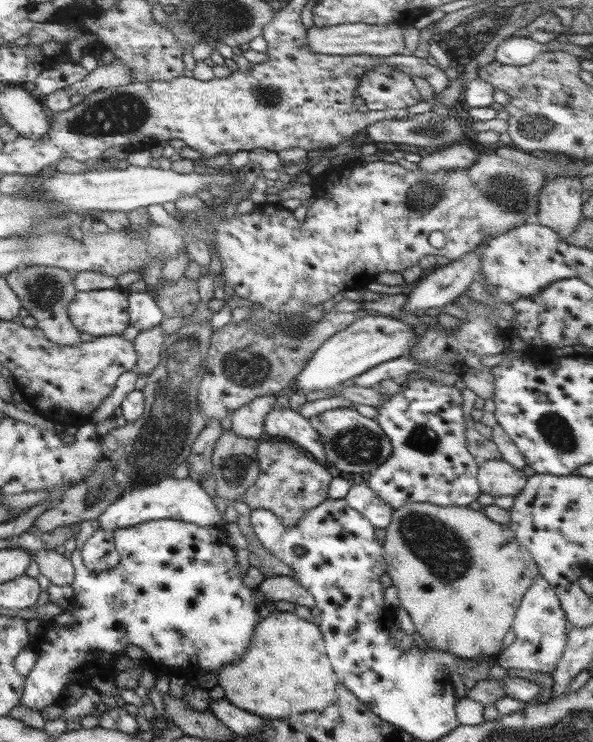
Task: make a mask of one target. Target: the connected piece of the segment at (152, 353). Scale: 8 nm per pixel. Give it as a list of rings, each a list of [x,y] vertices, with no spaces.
[[[157,324],[157,326],[151,326],[149,330],[141,330],[132,340],[137,354],[133,369],[140,375],[149,375],[149,372],[159,364],[161,345],[165,336],[165,332],[161,330],[161,324]]]

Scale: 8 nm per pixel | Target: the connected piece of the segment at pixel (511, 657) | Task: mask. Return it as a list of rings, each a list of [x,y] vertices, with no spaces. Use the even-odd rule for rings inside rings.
[[[538,574],[533,585],[523,593],[513,623],[510,626],[510,631],[515,634],[515,640],[494,657],[495,663],[504,669],[519,668],[521,670],[531,670],[531,672],[551,674],[564,652],[567,628],[568,623],[561,611],[554,590]]]

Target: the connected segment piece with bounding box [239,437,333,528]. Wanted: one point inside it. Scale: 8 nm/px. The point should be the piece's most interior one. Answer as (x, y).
(288, 484)

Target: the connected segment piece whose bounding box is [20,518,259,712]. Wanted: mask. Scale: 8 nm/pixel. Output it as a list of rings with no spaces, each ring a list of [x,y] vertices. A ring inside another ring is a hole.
[[[165,518],[163,520],[149,520],[147,522],[141,522],[141,524],[128,527],[117,527],[115,530],[112,530],[111,533],[114,540],[114,547],[116,548],[120,559],[117,561],[117,565],[115,565],[115,567],[95,574],[84,568],[80,552],[85,540],[91,536],[92,531],[100,528],[99,522],[97,522],[97,520],[83,520],[77,523],[77,525],[79,530],[74,536],[75,548],[69,556],[71,566],[74,569],[74,580],[70,583],[70,586],[73,589],[73,595],[69,607],[66,609],[66,612],[70,617],[70,622],[63,627],[53,626],[51,624],[46,625],[43,634],[36,642],[35,665],[33,665],[31,671],[24,676],[24,687],[20,698],[20,704],[22,706],[39,712],[45,707],[49,707],[49,705],[59,700],[61,691],[65,688],[65,686],[70,683],[75,683],[75,680],[79,680],[81,672],[85,674],[85,670],[87,670],[87,668],[85,668],[85,666],[87,666],[87,658],[91,660],[91,656],[93,656],[93,674],[89,674],[89,672],[87,672],[87,676],[92,677],[95,675],[95,672],[97,672],[97,666],[99,666],[101,662],[103,662],[103,664],[108,664],[112,661],[109,656],[117,656],[118,658],[124,656],[126,654],[125,649],[129,644],[136,646],[149,657],[150,666],[156,663],[161,664],[161,666],[171,667],[172,669],[185,668],[188,666],[193,670],[205,668],[205,670],[218,671],[221,666],[225,666],[225,664],[233,664],[233,660],[237,660],[243,656],[247,646],[249,646],[247,642],[249,642],[251,636],[253,635],[253,628],[258,622],[257,608],[259,604],[256,603],[256,598],[254,596],[256,589],[246,588],[243,586],[239,566],[235,561],[235,550],[226,544],[227,538],[223,527],[203,527],[169,518]],[[117,625],[123,625],[125,632],[118,632]]]

